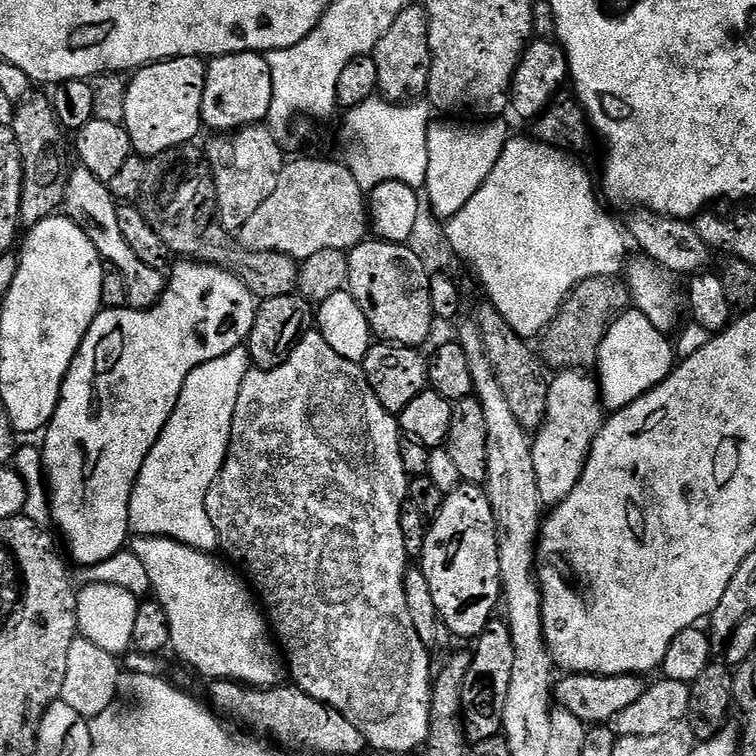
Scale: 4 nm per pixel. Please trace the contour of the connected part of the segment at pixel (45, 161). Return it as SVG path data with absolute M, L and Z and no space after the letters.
M29 94L16 105L11 130L20 147L22 162L22 198L20 199L20 223L25 229L57 215L63 209L66 186L73 165L68 164L70 136L54 114L54 106L47 95Z

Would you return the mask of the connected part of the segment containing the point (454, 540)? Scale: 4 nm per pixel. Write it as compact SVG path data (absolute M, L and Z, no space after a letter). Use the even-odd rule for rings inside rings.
M457 484L445 495L444 504L427 530L424 554L418 564L426 574L426 582L430 582L439 623L456 636L479 638L502 600L496 523L487 491L479 484Z

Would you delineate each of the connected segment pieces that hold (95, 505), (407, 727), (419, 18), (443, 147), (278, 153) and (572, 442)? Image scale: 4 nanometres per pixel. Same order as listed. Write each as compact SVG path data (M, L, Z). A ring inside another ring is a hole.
M180 262L180 265L177 266L176 269L173 267L171 269L170 275L167 277L166 283L164 285L164 293L162 294L162 298L158 301L156 305L152 308L104 308L101 312L96 315L94 318L94 322L90 326L90 330L86 334L86 338L82 342L82 346L78 350L78 354L76 355L76 362L70 366L70 370L66 374L66 378L64 379L64 385L62 386L62 390L60 391L60 401L58 402L58 406L54 410L54 414L52 415L52 421L48 423L48 427L46 431L43 433L42 439L44 439L44 444L42 443L42 453L43 453L43 471L46 477L46 485L47 491L50 493L50 503L51 503L51 519L56 520L56 524L60 527L59 535L62 537L64 535L64 540L68 543L68 552L67 555L80 563L80 566L89 566L103 562L104 560L110 558L112 555L116 555L119 552L125 551L126 545L130 540L130 529L128 526L128 519L130 518L130 494L132 493L132 487L134 486L134 482L138 478L138 474L142 470L142 466L146 462L146 458L150 454L150 450L154 446L154 442L158 442L158 438L162 434L162 430L166 426L166 422L170 422L170 414L174 414L174 406L178 406L178 398L182 394L182 386L186 382L186 378L190 373L195 370L198 366L202 366L207 362L207 360L213 360L214 358L222 358L226 354L230 354L230 350L234 350L235 348L241 347L247 341L248 335L250 334L250 330L254 326L254 318L256 317L256 309L258 307L258 301L256 297L252 296L250 290L247 289L239 277L237 277L234 273L227 272L225 269L216 268L212 264L205 263L197 263L197 262Z
M308 330L297 340L288 359L276 368L265 370L253 367L246 374L242 390L238 390L238 406L234 406L232 441L222 470L206 494L206 514L210 514L210 522L214 522L214 530L218 530L219 551L228 552L227 559L258 589L259 599L267 609L271 631L286 657L287 671L296 679L293 680L295 687L310 694L310 698L338 710L346 722L354 722L365 745L369 749L377 748L380 752L412 752L425 743L433 684L430 675L433 668L428 661L429 645L418 638L418 630L414 630L411 620L410 606L406 606L404 575L410 567L410 557L402 542L400 507L408 500L410 477L402 466L401 443L402 433L397 417L387 412L382 402L378 402L363 367L337 354L330 342L322 338L319 330Z
M409 3L394 19L390 30L383 34L370 55L374 58L374 66L378 66L378 92L383 99L391 100L394 104L419 101L428 91L432 69L428 11L423 3Z
M464 118L436 119L428 126L428 169L423 191L426 193L427 207L428 204L432 207L433 214L447 218L458 214L458 210L462 210L462 206L474 198L482 182L486 182L510 139L510 132L504 118L484 118L476 122L480 124L467 124Z
M265 123L251 124L236 132L216 134L206 145L208 162L217 188L217 214L226 231L239 233L240 228L274 194L286 163L279 137Z
M560 370L551 377L546 398L546 414L532 440L534 478L538 478L538 494L544 506L563 502L578 486L584 464L606 419L606 409L600 394L600 385L584 370Z

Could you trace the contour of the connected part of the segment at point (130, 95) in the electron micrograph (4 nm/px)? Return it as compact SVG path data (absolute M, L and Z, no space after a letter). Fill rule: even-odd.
M176 56L173 60L159 60L157 64L146 64L135 69L126 90L126 114L123 126L130 134L135 155L151 158L174 147L191 145L195 136L202 132L202 94L206 64L199 56Z

